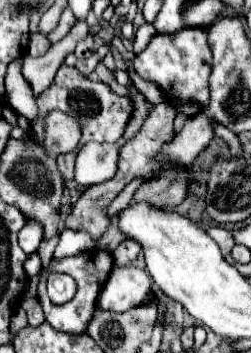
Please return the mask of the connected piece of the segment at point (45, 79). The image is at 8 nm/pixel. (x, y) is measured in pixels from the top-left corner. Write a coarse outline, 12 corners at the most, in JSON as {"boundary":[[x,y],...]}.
{"boundary":[[77,20],[45,55],[23,57],[23,77],[35,95],[43,93],[63,59],[89,37]]}

